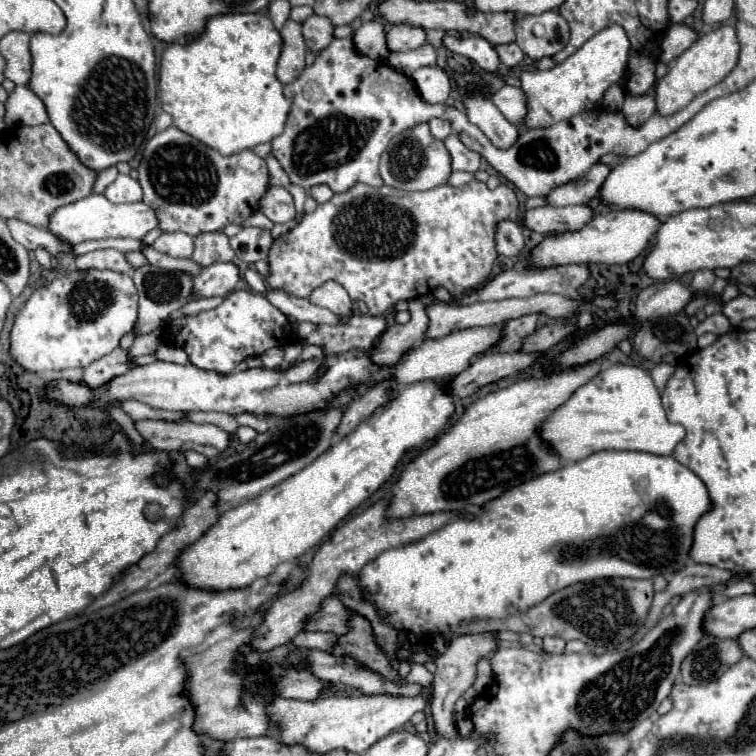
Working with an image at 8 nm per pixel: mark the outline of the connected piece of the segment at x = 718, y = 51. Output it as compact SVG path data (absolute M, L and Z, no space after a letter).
M720 25L718 29L706 33L696 39L690 49L686 49L668 69L668 73L656 85L656 105L660 115L672 115L684 109L696 95L720 83L738 63L740 43L736 37L736 29L732 25Z

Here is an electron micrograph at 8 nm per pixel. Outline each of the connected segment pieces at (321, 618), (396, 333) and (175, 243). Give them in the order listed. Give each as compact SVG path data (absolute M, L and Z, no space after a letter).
M338 597L324 599L324 607L320 607L320 615L306 623L306 631L334 631L336 635L348 633L348 619L352 609L348 609Z
M410 299L408 311L412 317L406 325L392 325L380 337L380 351L376 351L376 359L380 359L380 363L396 363L396 359L400 359L400 351L408 351L408 347L414 347L424 339L428 329L424 303L420 299Z
M164 233L154 241L152 247L170 257L190 257L194 251L194 237L186 233Z

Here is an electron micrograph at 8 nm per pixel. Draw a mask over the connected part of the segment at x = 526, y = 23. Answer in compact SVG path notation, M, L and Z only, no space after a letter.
M558 11L516 17L516 45L534 61L562 51L568 37L568 23Z

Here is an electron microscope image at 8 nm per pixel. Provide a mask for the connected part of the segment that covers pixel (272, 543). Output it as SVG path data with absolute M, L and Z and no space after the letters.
M450 379L442 381L418 381L400 391L400 395L372 413L370 419L360 423L356 431L336 441L320 459L310 463L304 471L288 477L284 483L270 487L262 495L226 509L220 513L216 525L212 525L192 547L186 547L178 555L182 579L188 579L192 587L208 587L208 591L224 591L224 587L250 587L258 579L266 579L280 563L304 555L316 547L344 517L370 499L396 471L398 461L406 451L432 443L454 415L454 401L448 391Z

